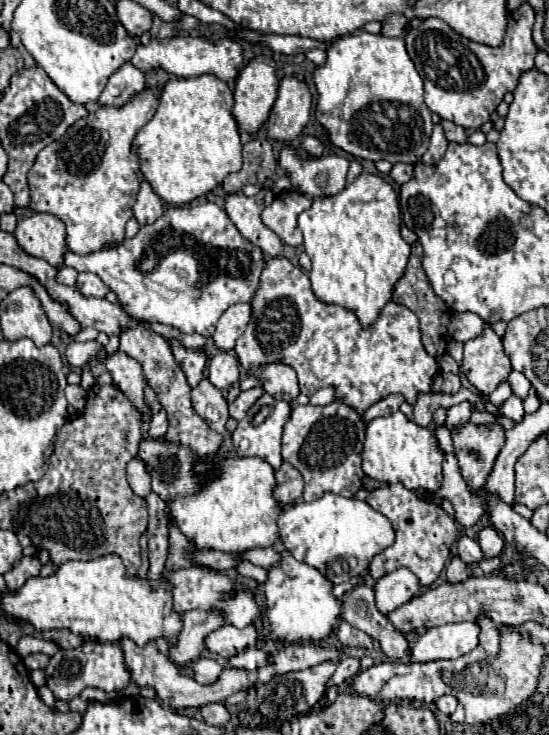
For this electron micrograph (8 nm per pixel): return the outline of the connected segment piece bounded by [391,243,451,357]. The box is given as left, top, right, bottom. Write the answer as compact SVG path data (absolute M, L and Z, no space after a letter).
M413 243L411 245L411 257L409 257L407 269L405 269L403 277L397 281L397 285L393 287L393 297L391 299L395 303L399 303L399 305L405 305L407 309L411 309L419 317L419 331L421 331L423 347L425 347L425 351L429 355L437 357L437 355L445 353L447 343L451 341L449 331L447 331L447 325L451 321L451 309L443 303L443 299L439 299L433 293L433 287L427 281L427 275L425 275L423 267L421 267L421 261L423 261L423 247L421 247L421 243Z

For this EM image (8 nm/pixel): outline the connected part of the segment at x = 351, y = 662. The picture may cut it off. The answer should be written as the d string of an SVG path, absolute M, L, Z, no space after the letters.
M345 657L345 659L341 659L339 665L337 665L337 671L335 671L335 673L331 675L331 679L327 681L325 691L329 691L329 689L335 687L335 685L341 685L345 679L353 677L357 671L359 671L359 659L353 659L353 657Z

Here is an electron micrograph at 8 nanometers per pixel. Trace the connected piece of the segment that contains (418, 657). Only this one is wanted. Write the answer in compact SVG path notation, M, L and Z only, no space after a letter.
M451 623L427 629L425 635L417 637L411 649L413 663L457 659L479 645L481 627L477 623Z

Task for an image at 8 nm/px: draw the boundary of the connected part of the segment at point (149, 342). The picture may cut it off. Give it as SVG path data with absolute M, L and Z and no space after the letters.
M145 325L127 329L119 335L121 345L119 349L127 355L131 355L135 361L141 363L143 367L143 377L147 379L147 385L157 393L159 403L163 405L163 409L167 411L167 419L169 419L169 429L167 429L167 441L177 445L177 433L179 433L179 445L181 447L191 447L191 451L197 457L205 457L209 453L215 453L221 445L221 435L217 431L213 431L191 407L191 387L187 385L187 379L183 375L183 369L179 367L179 363L175 363L175 357L171 355L171 347L169 343L157 335L151 333Z

